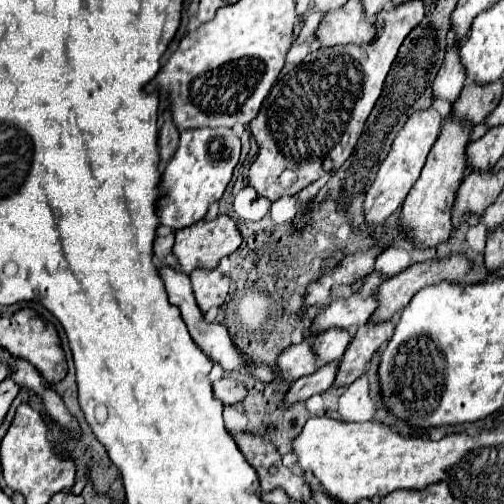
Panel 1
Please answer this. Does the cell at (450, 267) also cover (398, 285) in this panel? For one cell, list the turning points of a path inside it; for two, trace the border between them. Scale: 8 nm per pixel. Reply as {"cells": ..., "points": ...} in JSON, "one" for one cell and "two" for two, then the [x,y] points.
{"cells":"one","points":[[417,279]]}

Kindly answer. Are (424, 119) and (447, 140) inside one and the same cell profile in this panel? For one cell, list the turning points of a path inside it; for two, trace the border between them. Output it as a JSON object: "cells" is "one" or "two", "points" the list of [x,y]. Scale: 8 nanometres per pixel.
{"cells":"two","points":[[402,206],[408,193],[420,178],[428,153],[434,146],[443,127],[443,120]]}

